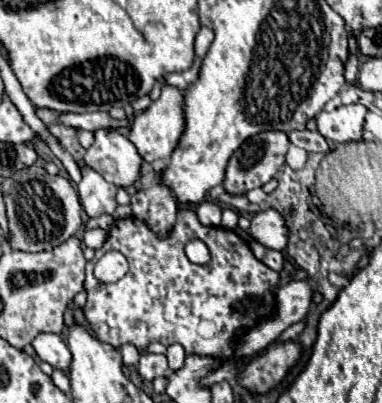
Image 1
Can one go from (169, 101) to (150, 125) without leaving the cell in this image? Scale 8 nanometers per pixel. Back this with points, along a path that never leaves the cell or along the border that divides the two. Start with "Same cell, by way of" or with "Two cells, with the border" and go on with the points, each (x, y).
Same cell, by way of (154, 111)

